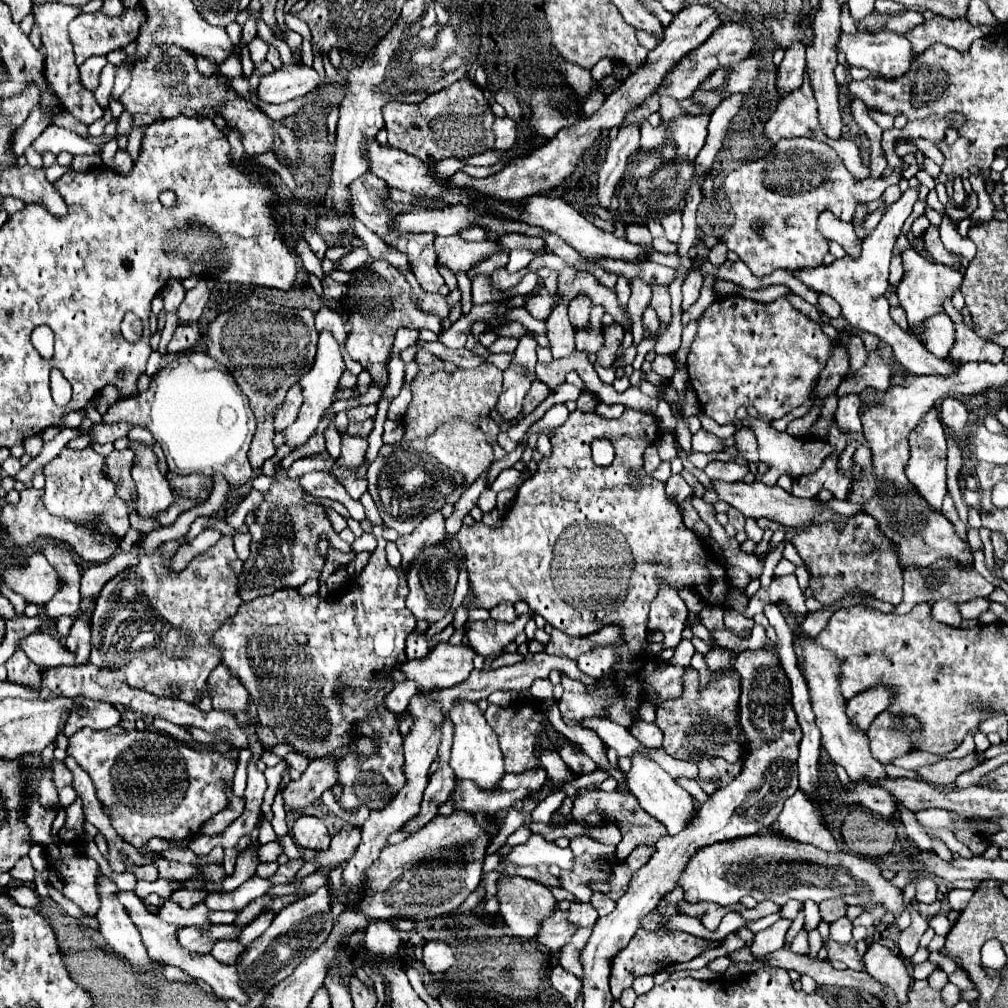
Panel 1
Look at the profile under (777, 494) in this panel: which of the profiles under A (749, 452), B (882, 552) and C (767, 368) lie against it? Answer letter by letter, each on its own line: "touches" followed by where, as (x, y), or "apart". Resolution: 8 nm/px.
A: apart
B: touches (825, 522)
C: apart

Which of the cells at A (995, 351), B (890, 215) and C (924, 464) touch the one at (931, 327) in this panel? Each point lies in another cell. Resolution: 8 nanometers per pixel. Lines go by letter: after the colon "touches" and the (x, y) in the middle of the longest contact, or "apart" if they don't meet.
A: touches (953, 329)
B: touches (928, 350)
C: apart

